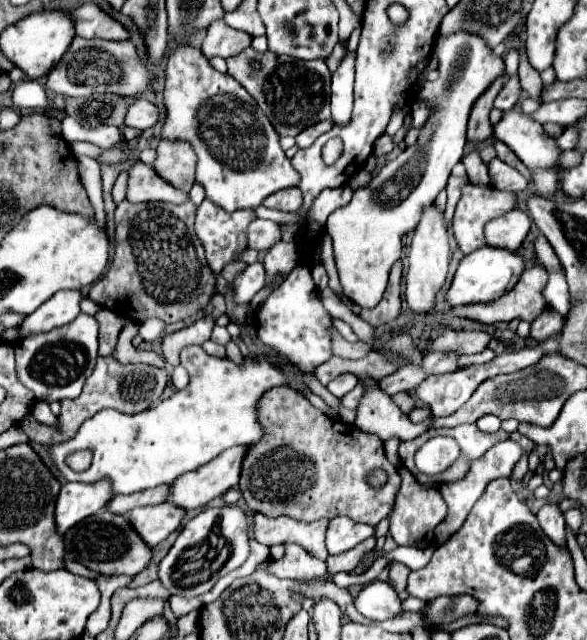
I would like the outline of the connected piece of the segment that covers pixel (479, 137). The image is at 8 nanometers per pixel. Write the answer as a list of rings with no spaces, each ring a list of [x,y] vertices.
[[[498,76],[490,88],[478,96],[478,100],[472,106],[470,112],[470,120],[468,120],[468,140],[470,142],[482,142],[488,136],[492,136],[492,124],[490,124],[490,110],[492,110],[492,102],[496,98],[496,94],[502,90],[504,86],[504,78]]]

